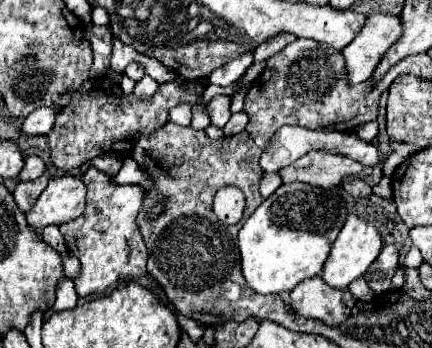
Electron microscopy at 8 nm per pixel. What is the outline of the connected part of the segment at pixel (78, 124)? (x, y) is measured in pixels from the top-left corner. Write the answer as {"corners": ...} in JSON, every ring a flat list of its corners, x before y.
{"corners":[[107,77,85,81,83,87,73,95,73,101,59,111,55,127,49,133,53,165,57,169,75,173,75,169,79,169,87,159,93,159,97,155,131,151,137,143,137,137,143,137,145,133,151,133,167,123,167,113,171,107,197,101,195,83,189,83,189,87,183,91,179,87,183,81,183,77,177,77,175,81,159,85,157,93,151,99,139,99,133,93,125,95,119,85,111,83]]}

